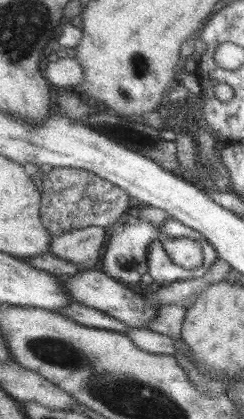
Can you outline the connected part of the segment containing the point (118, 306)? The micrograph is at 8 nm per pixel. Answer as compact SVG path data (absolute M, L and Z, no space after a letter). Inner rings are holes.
M86 269L84 271L78 271L73 275L63 275L61 286L63 286L63 289L69 294L73 302L99 310L123 322L128 327L145 327L145 324L150 319L153 319L157 313L157 308L152 308L151 304L143 300L143 296L128 289L128 285L114 280L103 270Z

